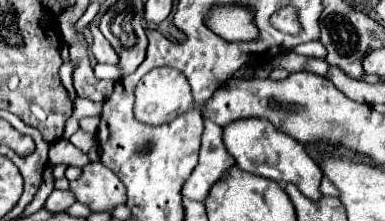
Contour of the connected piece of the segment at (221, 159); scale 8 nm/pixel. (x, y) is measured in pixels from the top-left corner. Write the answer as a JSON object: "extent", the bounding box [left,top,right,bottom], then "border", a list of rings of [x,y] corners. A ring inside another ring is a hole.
{"extent":[183,121,235,201],"border":[[[205,121],[199,163],[183,185],[183,197],[193,201],[205,201],[211,187],[235,165],[235,159],[225,151],[223,129],[211,121]]]}

